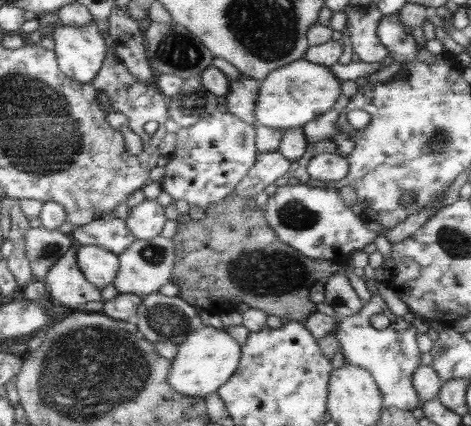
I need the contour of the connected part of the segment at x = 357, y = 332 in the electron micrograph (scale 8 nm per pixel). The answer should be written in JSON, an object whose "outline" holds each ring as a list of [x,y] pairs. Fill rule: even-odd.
{"outline":[[[371,295],[360,313],[341,317],[336,336],[345,362],[365,367],[372,375],[377,390],[383,396],[383,406],[410,410],[418,407],[421,402],[412,384],[413,371],[423,365],[421,346],[417,346],[417,334],[421,334],[421,330],[413,326],[413,321],[405,322],[401,314],[393,314],[393,310],[389,310],[389,302],[385,302],[385,298]],[[377,314],[383,314],[389,319],[386,328],[377,330],[377,326],[373,326],[373,318],[377,318]]]}

